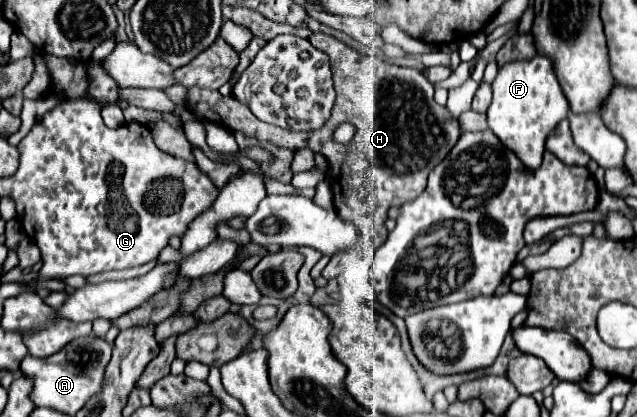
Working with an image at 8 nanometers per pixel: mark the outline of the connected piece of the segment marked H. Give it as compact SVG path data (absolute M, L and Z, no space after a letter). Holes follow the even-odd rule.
M312 34L308 40L312 42L314 48L324 50L330 56L334 86L336 86L336 94L338 94L332 118L320 130L290 132L290 130L270 126L266 122L256 120L252 116L252 112L240 100L236 100L234 96L226 98L216 90L190 88L186 104L202 122L210 120L210 122L226 126L228 130L242 130L250 136L256 136L260 140L272 140L276 146L284 146L284 148L290 148L290 150L292 148L298 150L298 148L308 144L310 150L314 150L316 154L322 154L328 160L326 180L328 180L332 194L334 194L336 212L340 214L340 218L356 222L356 226L360 226L364 232L370 230L370 234L374 236L376 248L378 248L386 242L386 236L388 236L388 230L384 226L384 222L388 218L388 208L402 206L404 202L412 202L414 198L418 198L424 192L426 178L428 178L430 170L436 164L440 164L448 156L448 152L456 146L458 138L462 136L462 128L460 128L458 120L448 112L446 106L440 106L440 104L434 102L434 86L420 70L402 68L402 66L390 64L386 60L380 60L376 56L360 54L360 52L352 50L350 46L346 46L344 42L340 42L340 40L336 40L334 36L328 36L328 34ZM342 122L348 122L356 128L356 134L348 144L338 144L338 142L332 140L332 132Z

